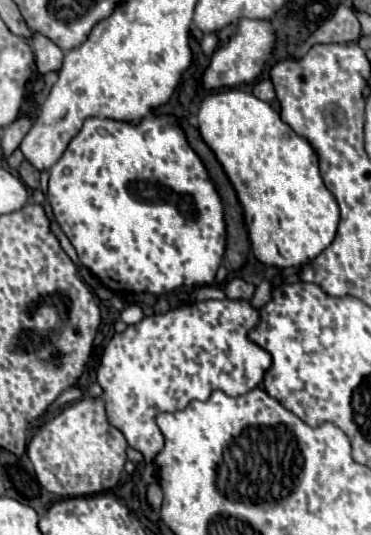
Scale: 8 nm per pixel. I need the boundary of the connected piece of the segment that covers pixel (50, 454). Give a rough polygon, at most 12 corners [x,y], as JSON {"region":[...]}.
{"region":[[105,402],[37,428],[27,456],[63,498],[111,490],[127,460]]}

